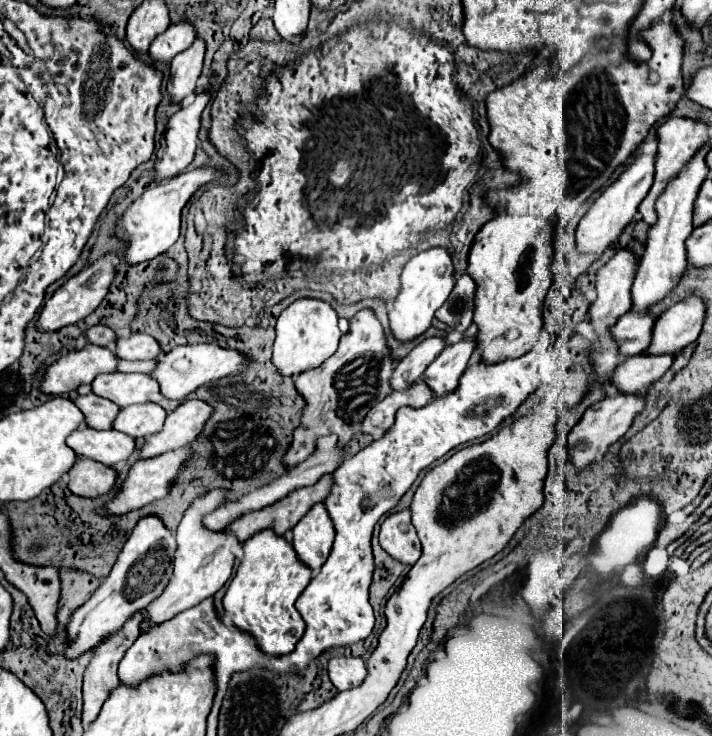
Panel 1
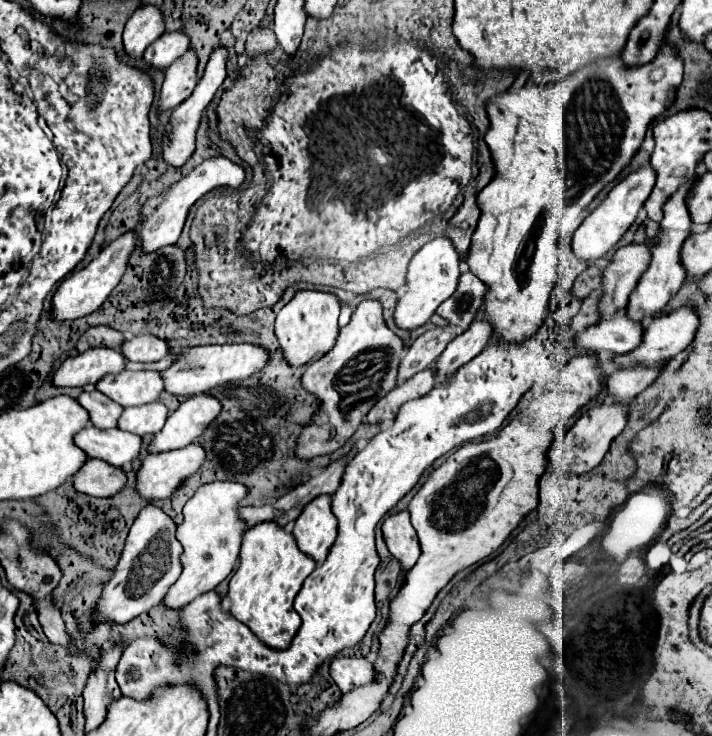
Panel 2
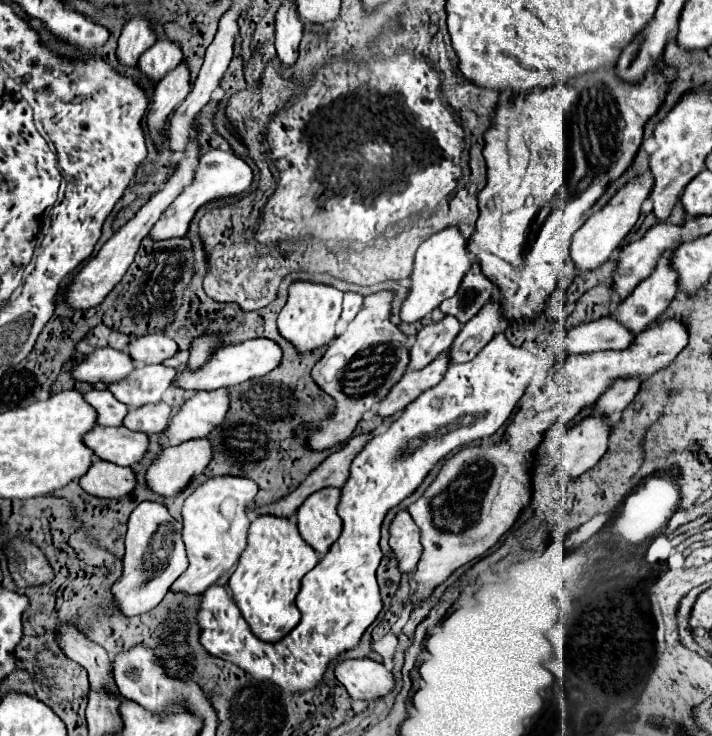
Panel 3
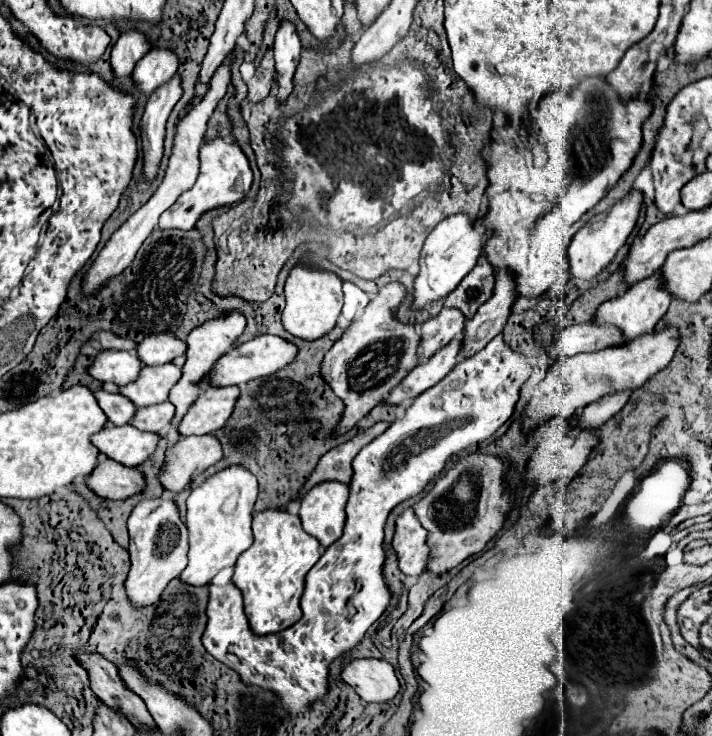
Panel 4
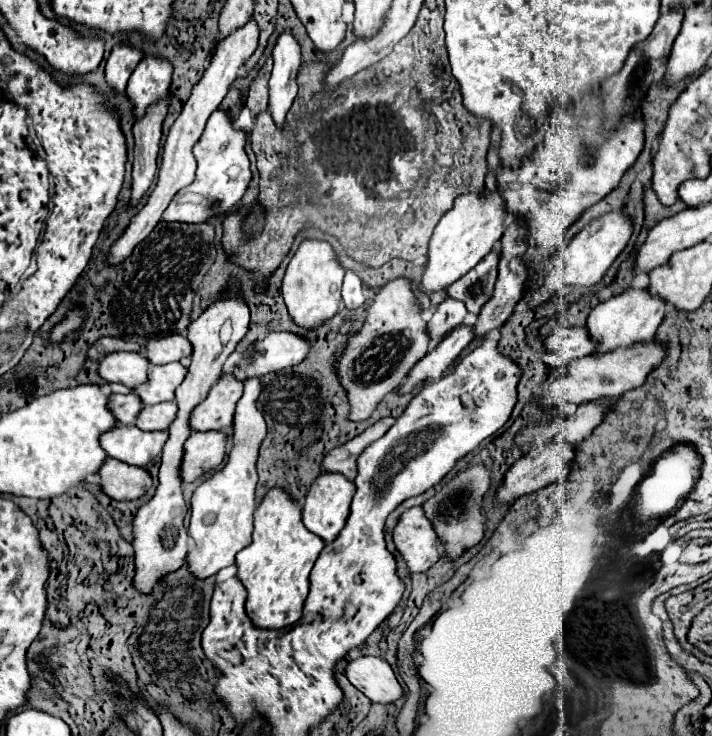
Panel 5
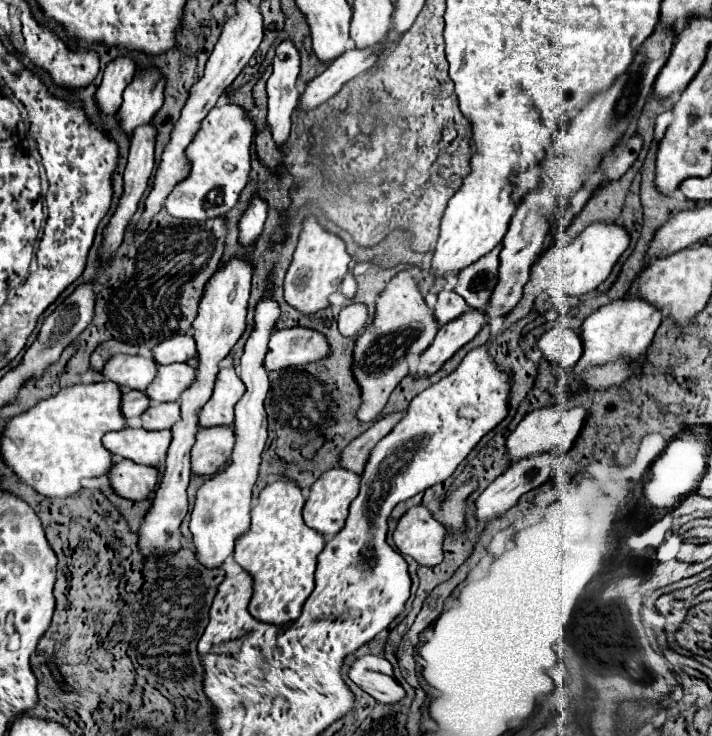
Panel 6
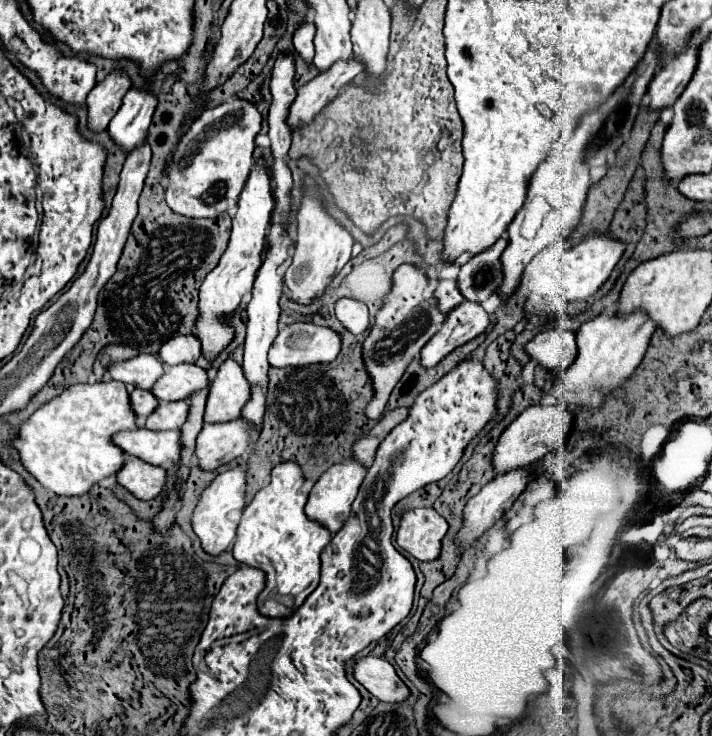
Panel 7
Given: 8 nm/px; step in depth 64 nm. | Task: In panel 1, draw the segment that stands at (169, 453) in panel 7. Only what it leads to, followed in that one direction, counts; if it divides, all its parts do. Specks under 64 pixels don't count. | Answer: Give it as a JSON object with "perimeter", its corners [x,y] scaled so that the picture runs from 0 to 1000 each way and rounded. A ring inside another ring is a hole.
{"perimeter":[[[112,579],[107,587],[101,587],[93,603],[112,622],[126,622],[149,633],[174,628],[188,614],[185,592],[166,584],[132,584],[124,579]]]}

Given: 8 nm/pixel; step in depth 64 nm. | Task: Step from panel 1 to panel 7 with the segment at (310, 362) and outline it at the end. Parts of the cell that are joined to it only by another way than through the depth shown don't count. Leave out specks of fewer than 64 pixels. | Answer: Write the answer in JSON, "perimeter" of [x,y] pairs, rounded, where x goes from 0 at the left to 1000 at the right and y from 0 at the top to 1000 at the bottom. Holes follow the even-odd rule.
{"perimeter":[[[430,242],[427,272],[424,272],[424,283],[419,285],[419,293],[416,293],[416,307],[419,307],[416,334],[413,334],[413,345],[410,345],[410,359],[399,375],[399,389],[410,399],[407,408],[413,408],[419,413],[438,413],[458,397],[466,378],[494,351],[497,326],[469,296],[463,296],[458,291],[452,274],[444,269],[438,242]]]}

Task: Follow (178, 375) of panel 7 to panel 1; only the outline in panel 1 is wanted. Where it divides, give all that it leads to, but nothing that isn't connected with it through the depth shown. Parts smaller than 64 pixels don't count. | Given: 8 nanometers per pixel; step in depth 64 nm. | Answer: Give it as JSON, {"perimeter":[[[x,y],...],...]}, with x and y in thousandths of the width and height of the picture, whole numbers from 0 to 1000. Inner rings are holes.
{"perimeter":[[[157,505],[157,508],[135,511],[135,516],[129,519],[129,533],[143,538],[143,541],[157,543],[169,554],[177,554],[177,552],[185,552],[185,549],[211,546],[213,538],[225,533],[225,524],[208,508]],[[185,514],[191,514],[191,522],[199,522],[199,524],[191,527],[191,533],[185,530]]]}

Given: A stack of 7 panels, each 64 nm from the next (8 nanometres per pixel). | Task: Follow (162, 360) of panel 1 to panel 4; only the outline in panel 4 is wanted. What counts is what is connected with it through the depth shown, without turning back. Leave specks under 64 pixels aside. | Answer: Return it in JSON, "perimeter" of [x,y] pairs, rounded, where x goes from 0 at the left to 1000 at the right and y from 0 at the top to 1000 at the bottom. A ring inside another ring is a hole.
{"perimeter":[[[368,454],[360,457],[357,462],[348,462],[337,470],[323,473],[298,500],[298,505],[292,505],[292,511],[281,519],[295,522],[295,524],[337,524],[346,522],[357,514],[368,514],[368,511],[379,511],[385,505],[390,505],[393,500],[399,500],[402,495],[407,495],[419,481],[419,473],[407,465],[402,465],[393,457],[379,457],[379,454]]]}

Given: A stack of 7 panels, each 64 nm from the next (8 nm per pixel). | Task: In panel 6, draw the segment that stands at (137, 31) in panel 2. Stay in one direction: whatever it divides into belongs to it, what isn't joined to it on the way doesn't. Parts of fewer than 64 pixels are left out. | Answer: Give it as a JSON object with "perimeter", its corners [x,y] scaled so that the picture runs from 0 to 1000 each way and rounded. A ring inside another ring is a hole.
{"perimeter":[[[166,76],[157,84],[152,84],[143,114],[135,125],[135,136],[146,152],[157,155],[169,147],[171,125],[185,111],[188,98],[191,98],[191,84],[180,76]]]}

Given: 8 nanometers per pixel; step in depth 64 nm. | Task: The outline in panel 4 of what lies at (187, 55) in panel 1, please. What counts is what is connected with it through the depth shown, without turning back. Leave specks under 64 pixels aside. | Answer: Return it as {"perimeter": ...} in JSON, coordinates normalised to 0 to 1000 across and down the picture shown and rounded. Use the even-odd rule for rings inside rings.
{"perimeter":[[[247,98],[236,114],[219,120],[219,125],[208,133],[199,166],[197,166],[197,190],[199,190],[199,212],[202,212],[202,236],[213,245],[222,234],[222,223],[230,209],[230,185],[233,185],[233,163],[253,136],[256,109]]]}

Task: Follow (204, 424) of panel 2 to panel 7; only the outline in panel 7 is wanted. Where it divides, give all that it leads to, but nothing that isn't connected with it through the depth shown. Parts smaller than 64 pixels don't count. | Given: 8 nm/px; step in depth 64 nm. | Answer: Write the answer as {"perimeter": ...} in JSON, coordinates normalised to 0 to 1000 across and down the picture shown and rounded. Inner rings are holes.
{"perimeter":[[[320,486],[309,500],[295,524],[289,546],[287,573],[323,573],[337,565],[337,554],[351,541],[351,522],[343,516],[340,497]]]}

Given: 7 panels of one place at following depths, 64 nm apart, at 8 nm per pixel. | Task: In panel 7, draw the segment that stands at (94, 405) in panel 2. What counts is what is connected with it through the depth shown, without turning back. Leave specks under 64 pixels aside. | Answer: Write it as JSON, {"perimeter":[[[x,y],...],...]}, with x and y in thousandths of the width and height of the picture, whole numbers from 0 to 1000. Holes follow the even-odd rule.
{"perimeter":[[[188,530],[183,535],[183,549],[185,557],[191,560],[191,568],[205,568],[211,560],[216,560],[216,554],[222,552],[222,543],[216,541],[216,535],[211,530]]]}

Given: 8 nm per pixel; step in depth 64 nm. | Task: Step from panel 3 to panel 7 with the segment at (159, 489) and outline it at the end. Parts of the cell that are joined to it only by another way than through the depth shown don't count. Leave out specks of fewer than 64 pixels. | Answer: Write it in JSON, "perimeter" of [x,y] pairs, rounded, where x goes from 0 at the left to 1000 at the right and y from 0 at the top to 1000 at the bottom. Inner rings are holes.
{"perimeter":[[[340,568],[317,573],[317,576],[287,576],[281,590],[278,590],[278,603],[275,603],[275,622],[278,622],[278,633],[284,639],[303,639],[315,630],[323,630],[326,625],[337,622],[343,617],[343,611],[348,609],[348,603],[354,601],[354,587],[351,587],[351,576],[343,576]]]}

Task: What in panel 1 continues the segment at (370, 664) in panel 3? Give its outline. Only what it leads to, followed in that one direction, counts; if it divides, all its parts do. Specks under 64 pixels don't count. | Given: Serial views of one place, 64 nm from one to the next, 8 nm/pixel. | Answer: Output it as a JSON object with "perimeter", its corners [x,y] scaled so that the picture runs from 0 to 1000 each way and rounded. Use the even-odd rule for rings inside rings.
{"perimeter":[[[472,891],[461,899],[461,913],[463,913],[466,929],[480,940],[480,938],[492,938],[511,927],[514,902],[508,894]]]}

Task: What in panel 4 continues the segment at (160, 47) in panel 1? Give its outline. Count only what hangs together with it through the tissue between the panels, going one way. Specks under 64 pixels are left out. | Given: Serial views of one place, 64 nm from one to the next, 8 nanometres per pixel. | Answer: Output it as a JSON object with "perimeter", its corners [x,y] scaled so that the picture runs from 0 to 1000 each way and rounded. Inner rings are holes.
{"perimeter":[[[216,63],[208,73],[202,73],[191,92],[188,92],[188,109],[194,120],[211,130],[225,114],[236,111],[250,95],[250,82],[244,71],[236,71],[236,65]]]}

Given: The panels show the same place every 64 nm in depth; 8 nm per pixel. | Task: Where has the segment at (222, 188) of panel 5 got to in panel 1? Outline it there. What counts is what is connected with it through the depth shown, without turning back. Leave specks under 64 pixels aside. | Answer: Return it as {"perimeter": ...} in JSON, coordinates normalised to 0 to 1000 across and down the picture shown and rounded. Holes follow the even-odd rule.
{"perimeter":[[[275,228],[270,234],[258,234],[236,247],[228,247],[222,253],[205,255],[205,261],[174,285],[174,291],[163,307],[166,315],[171,321],[177,321],[177,329],[180,329],[180,337],[174,340],[174,356],[180,361],[191,361],[191,359],[208,356],[208,353],[230,345],[250,326],[253,288],[261,280],[261,274],[270,269],[270,264],[284,250],[298,247],[306,239],[309,239],[309,234],[303,234],[298,228]]]}

